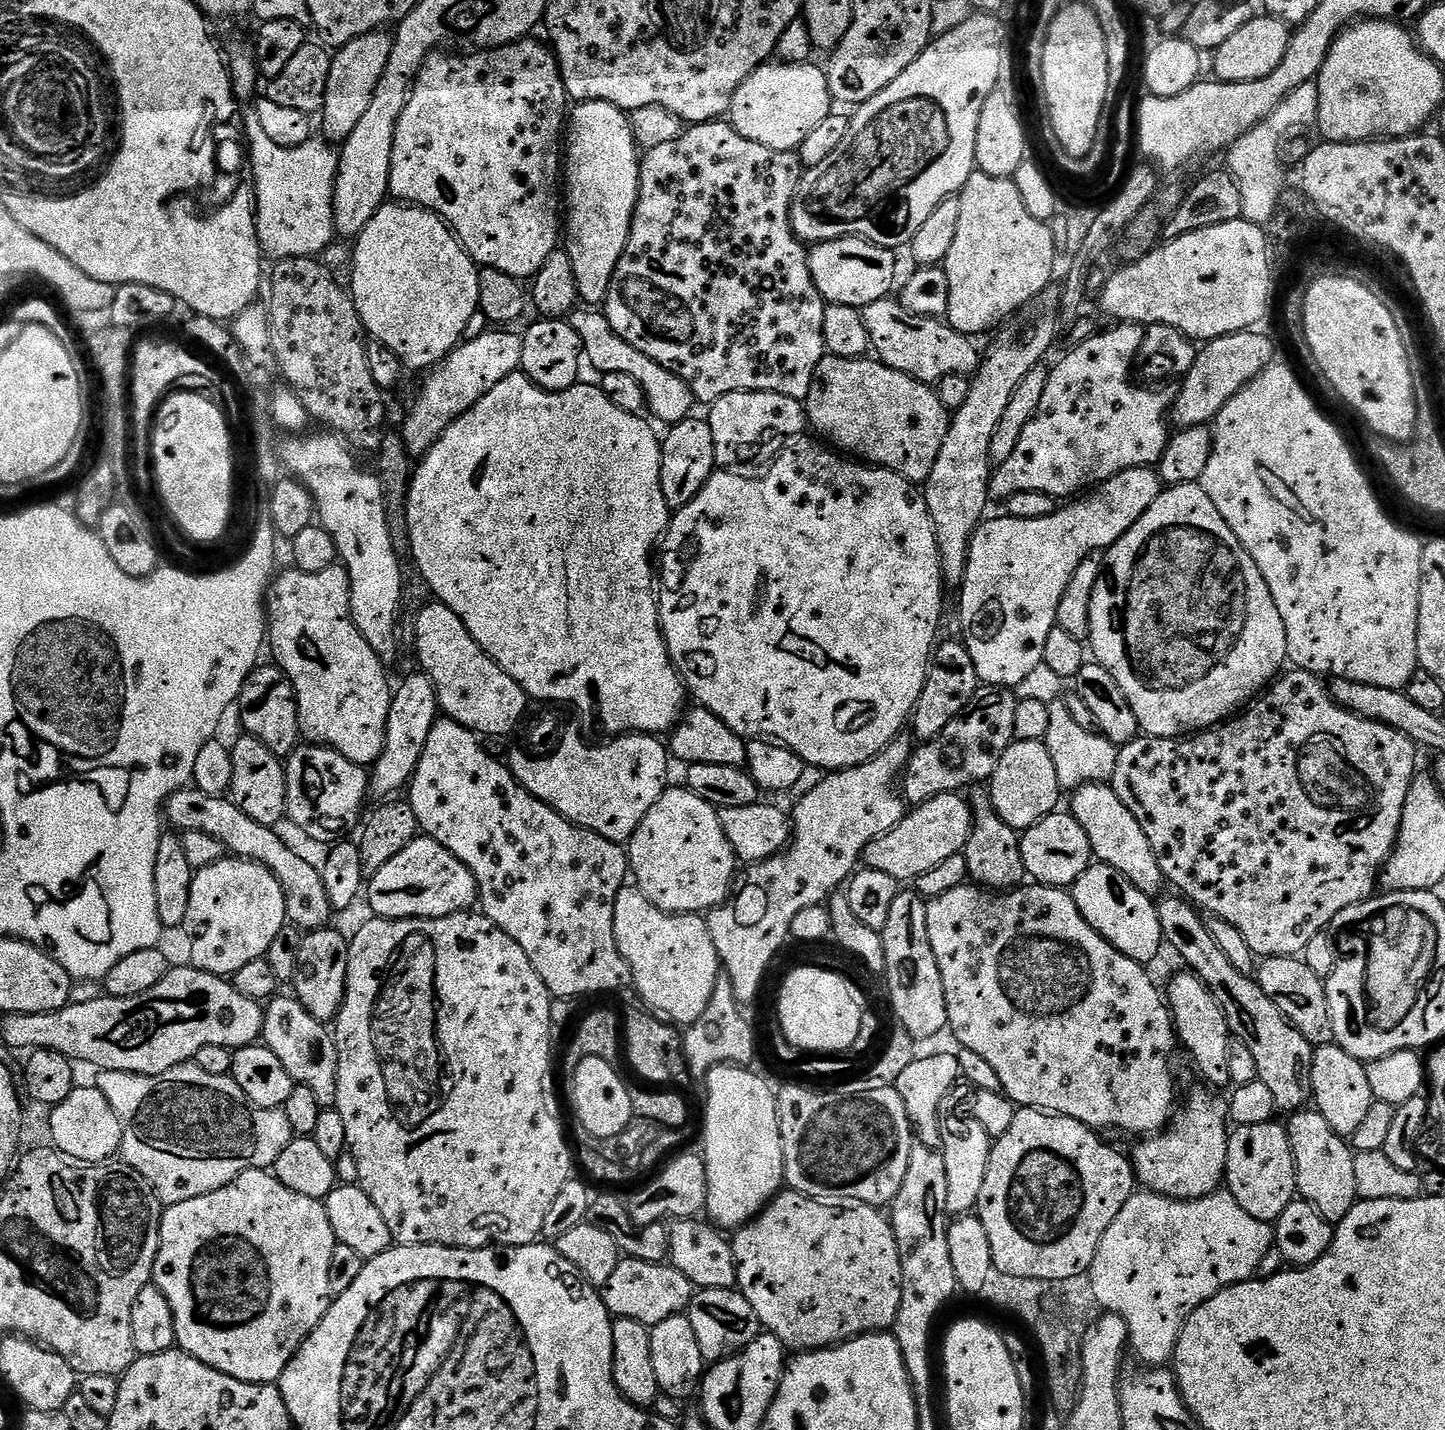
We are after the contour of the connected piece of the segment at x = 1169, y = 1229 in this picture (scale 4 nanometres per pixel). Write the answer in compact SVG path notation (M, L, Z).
M1137 1190L1132 1193L1132 1197L1128 1199L1126 1206L1122 1206L1118 1218L1114 1218L1114 1222L1110 1222L1110 1230L1106 1230L1106 1234L1102 1234L1102 1242L1098 1242L1098 1254L1094 1254L1094 1262L1086 1275L1092 1282L1092 1300L1095 1303L1100 1303L1104 1307L1101 1309L1105 1313L1124 1318L1128 1327L1128 1343L1131 1355L1133 1352L1140 1359L1137 1361L1141 1365L1150 1368L1163 1368L1176 1353L1176 1343L1180 1337L1180 1331L1184 1323L1190 1318L1190 1314L1194 1314L1194 1310L1198 1310L1198 1306L1202 1306L1202 1302L1214 1298L1214 1294L1218 1294L1238 1282L1253 1279L1256 1276L1259 1264L1262 1263L1262 1258L1266 1258L1266 1254L1273 1246L1273 1225L1269 1221L1259 1220L1258 1218L1253 1218L1250 1214L1246 1214L1246 1210L1242 1210L1242 1206L1238 1206L1236 1199L1227 1190L1217 1190L1211 1192L1209 1196L1203 1196L1197 1200L1175 1200L1157 1192Z

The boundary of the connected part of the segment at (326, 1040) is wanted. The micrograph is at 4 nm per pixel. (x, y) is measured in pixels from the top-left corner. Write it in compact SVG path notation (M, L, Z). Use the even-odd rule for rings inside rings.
M277 995L267 1001L264 1008L263 1043L278 1057L278 1062L286 1066L286 1074L290 1074L292 1081L310 1086L321 1109L332 1110L338 1094L338 1054L333 1033L324 1028L327 1028L325 1021L314 1018L295 995Z

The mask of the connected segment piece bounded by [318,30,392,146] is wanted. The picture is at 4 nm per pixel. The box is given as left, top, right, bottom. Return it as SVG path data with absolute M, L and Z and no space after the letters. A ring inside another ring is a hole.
M384 30L367 32L350 42L346 42L340 48L335 49L330 66L330 79L326 82L326 98L324 107L319 113L318 119L324 123L323 139L339 146L346 138L350 138L350 130L358 126L359 120L366 114L370 102L374 102L374 90L378 90L378 82L386 70L386 62L390 62L390 50L392 49L392 36Z

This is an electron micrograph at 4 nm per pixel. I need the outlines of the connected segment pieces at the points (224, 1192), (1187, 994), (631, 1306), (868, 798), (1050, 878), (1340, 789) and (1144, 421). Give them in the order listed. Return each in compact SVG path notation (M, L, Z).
M262 1168L246 1170L238 1174L234 1182L222 1186L222 1190L202 1194L202 1198L190 1198L190 1202L167 1205L160 1218L160 1245L152 1267L151 1283L162 1290L162 1294L166 1294L166 1302L170 1302L179 1351L189 1352L194 1358L198 1358L198 1362L230 1378L238 1378L251 1384L276 1384L302 1342L314 1331L318 1322L322 1322L332 1304L334 1297L330 1290L330 1254L334 1254L336 1243L336 1235L334 1230L330 1230L330 1218L326 1218L323 1203L306 1194L294 1194L294 1190L278 1182L276 1175Z
M1181 970L1166 988L1166 1003L1172 1014L1172 1023L1176 1026L1176 1038L1186 1051L1192 1055L1196 1068L1209 1080L1213 1089L1224 1090L1232 1084L1230 1078L1230 1042L1232 1031L1228 1029L1226 1014L1214 998L1214 994L1204 985L1194 972Z
M631 1258L621 1259L614 1274L610 1274L610 1282L606 1282L602 1289L602 1299L613 1317L634 1318L634 1322L649 1326L681 1315L693 1295L694 1289L686 1274L672 1267L671 1263L655 1264Z
M901 734L891 740L873 760L867 760L865 764L853 768L829 771L824 780L818 782L818 786L814 786L810 794L806 794L806 798L795 801L796 809L791 809L790 812L793 837L788 847L777 856L747 865L735 877L728 899L707 913L710 938L741 1005L748 1006L759 994L772 959L779 954L784 943L789 943L794 914L815 904L823 905L833 892L847 885L861 863L866 845L877 836L889 832L898 822L902 822L906 801L899 791L892 792L892 787L895 784L897 787L898 777L902 770L908 767L908 759L912 757L913 751L913 737Z
M1057 810L1051 812L1046 818L1042 818L1032 828L1027 829L1020 837L1021 860L1024 863L1024 871L1037 884L1046 884L1049 888L1067 889L1076 883L1088 865L1093 863L1090 838L1086 838L1086 830L1078 826L1078 822L1067 811Z
M1285 671L1247 711L1229 719L1223 726L1209 728L1191 738L1174 740L1143 734L1137 736L1120 748L1118 766L1114 766L1110 781L1118 798L1122 798L1122 806L1126 806L1126 810L1138 818L1138 826L1142 826L1146 838L1150 838L1154 858L1158 858L1158 866L1165 881L1171 887L1173 884L1177 893L1183 894L1209 917L1230 922L1230 926L1234 926L1238 934L1246 938L1250 950L1258 958L1299 957L1306 946L1310 946L1310 938L1325 931L1339 912L1361 904L1377 891L1378 877L1396 848L1406 794L1418 771L1418 745L1409 736L1382 722L1367 720L1357 712L1343 708L1338 701L1332 699L1329 685L1323 684L1316 672L1291 671Z
M1127 322L1112 327L1116 328L1109 332L1101 330L1086 342L1075 345L1068 350L1072 352L1066 353L1056 365L1051 365L1046 390L1042 402L1038 402L1034 418L1026 422L1026 430L1022 430L1014 454L993 471L988 482L988 495L993 501L1003 502L1016 492L1031 488L1038 488L1056 498L1072 498L1105 484L1122 470L1159 465L1170 435L1170 396L1132 384L1131 376L1134 376L1144 328Z

